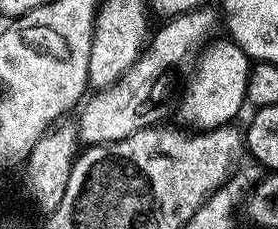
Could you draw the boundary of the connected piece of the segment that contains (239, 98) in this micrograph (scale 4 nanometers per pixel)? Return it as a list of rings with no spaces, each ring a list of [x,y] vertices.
[[[216,38],[198,56],[197,62],[190,72],[191,80],[189,80],[189,75],[183,96],[181,96],[182,91],[178,96],[177,115],[179,111],[179,119],[183,122],[180,124],[186,125],[188,128],[210,131],[212,127],[225,127],[235,121],[239,110],[244,110],[247,101],[249,73],[253,61],[230,38],[222,38]]]

